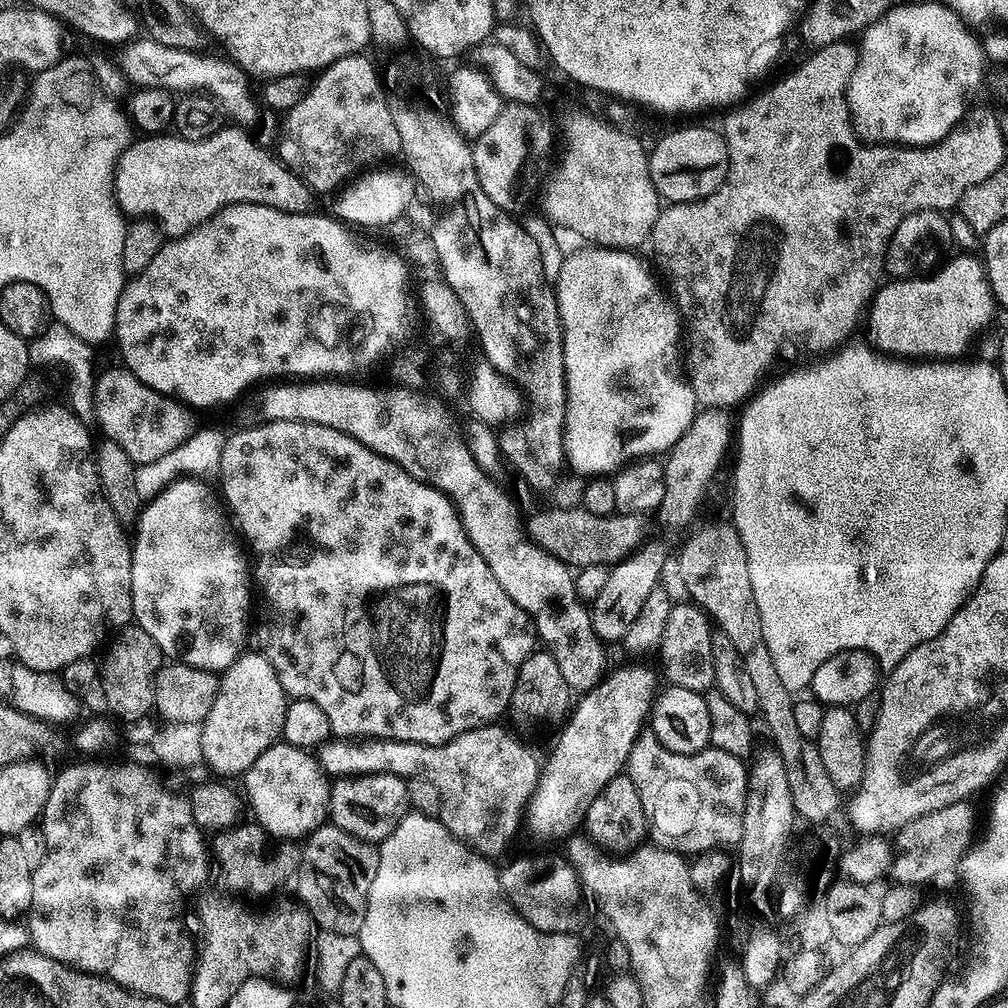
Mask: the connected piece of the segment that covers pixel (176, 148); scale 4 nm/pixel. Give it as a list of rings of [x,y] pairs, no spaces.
[[[221,126],[200,141],[184,140],[177,134],[148,134],[140,138],[144,140],[133,139],[128,149],[116,159],[116,170],[112,174],[112,191],[116,193],[120,211],[128,218],[151,218],[168,238],[187,235],[232,204],[261,204],[283,212],[309,211],[313,207],[312,189],[296,173],[284,167],[273,153],[271,156],[258,141],[251,140],[243,127],[231,127]]]

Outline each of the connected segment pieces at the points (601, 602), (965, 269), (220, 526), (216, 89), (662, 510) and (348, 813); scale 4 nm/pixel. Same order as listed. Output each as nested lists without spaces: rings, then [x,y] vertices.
[[[648,538],[620,563],[611,565],[602,594],[598,594],[598,598],[591,601],[590,604],[592,625],[601,642],[611,644],[611,642],[623,641],[626,632],[630,630],[630,626],[634,626],[634,618],[638,618],[650,590],[654,590],[661,583],[660,575],[663,574],[664,567],[667,564],[667,542],[649,540]]]
[[[960,254],[964,256],[956,256],[948,265],[945,266],[941,272],[936,272],[933,276],[928,276],[925,280],[916,280],[917,278],[892,278],[887,282],[881,283],[877,287],[871,301],[870,307],[866,312],[866,324],[868,320],[868,336],[871,347],[876,352],[883,354],[889,358],[903,358],[908,362],[952,362],[960,356],[968,347],[972,344],[972,339],[991,322],[996,316],[996,310],[998,311],[998,303],[995,294],[992,292],[991,282],[988,281],[988,274],[985,268],[985,263],[979,255],[976,254]]]
[[[181,478],[167,484],[143,505],[134,524],[136,536],[134,532],[131,541],[132,615],[135,623],[150,634],[165,657],[220,674],[245,651],[254,584],[250,579],[249,557],[246,552],[244,557],[240,549],[241,541],[226,515],[217,489],[208,484],[211,483],[200,478]]]
[[[145,38],[133,41],[118,56],[121,70],[133,85],[142,88],[164,88],[173,94],[195,93],[199,90],[218,101],[219,107],[229,116],[232,115],[237,125],[248,126],[256,116],[257,105],[248,90],[249,77],[243,68],[229,59],[206,58],[204,54],[174,50],[162,46],[157,40]]]
[[[720,410],[697,411],[692,425],[682,434],[682,438],[678,438],[663,461],[664,497],[655,510],[654,519],[668,532],[684,527],[687,529],[697,519],[695,516],[700,508],[700,499],[707,494],[708,483],[715,478],[728,452],[728,443],[734,440],[733,429],[732,432],[728,429],[728,420],[724,416],[727,415]]]
[[[370,774],[340,778],[331,785],[332,797],[328,803],[331,823],[346,830],[359,840],[379,842],[386,839],[410,811],[408,780],[394,774]]]

